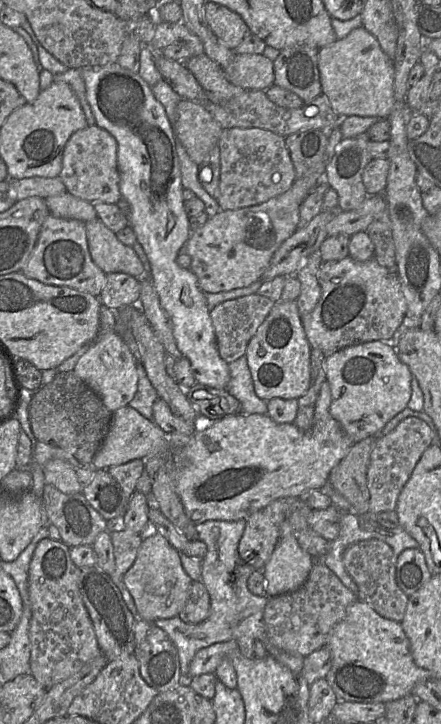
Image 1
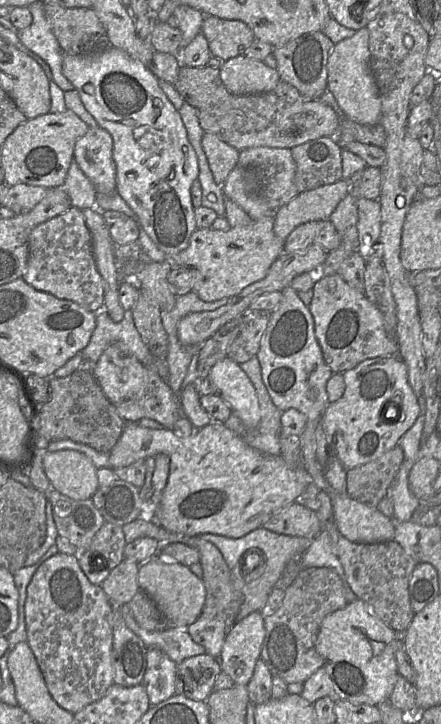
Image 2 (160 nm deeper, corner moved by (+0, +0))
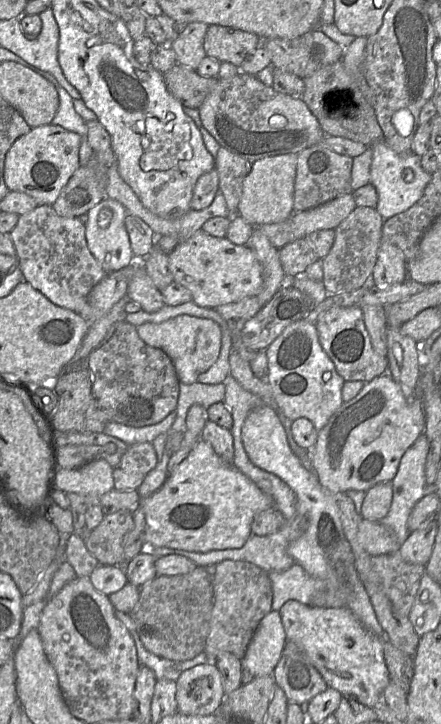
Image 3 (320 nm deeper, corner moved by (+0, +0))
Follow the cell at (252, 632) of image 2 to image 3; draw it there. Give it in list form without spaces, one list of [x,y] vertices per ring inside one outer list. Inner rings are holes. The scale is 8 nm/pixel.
[[[271,611],[261,620],[245,656],[241,659],[243,670],[254,677],[272,675],[286,641],[280,613]]]

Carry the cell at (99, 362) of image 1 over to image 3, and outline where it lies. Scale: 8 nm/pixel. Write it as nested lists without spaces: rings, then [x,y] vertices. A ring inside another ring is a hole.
[[[107,197],[87,212],[85,227],[88,248],[106,273],[118,271],[135,260],[125,227],[127,215],[120,202]]]

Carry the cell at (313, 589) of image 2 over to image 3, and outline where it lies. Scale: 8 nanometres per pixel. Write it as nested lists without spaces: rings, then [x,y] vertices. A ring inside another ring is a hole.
[[[288,640],[272,675],[285,693],[288,703],[300,706],[307,705],[312,698],[328,688],[302,649]]]

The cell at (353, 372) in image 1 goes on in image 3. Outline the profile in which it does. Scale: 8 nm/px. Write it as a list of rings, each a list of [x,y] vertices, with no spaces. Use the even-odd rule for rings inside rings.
[[[385,373],[365,383],[353,399],[343,402],[319,432],[312,449],[312,469],[331,494],[349,490],[366,492],[393,480],[402,456],[424,429],[420,398],[406,397],[399,384]]]

